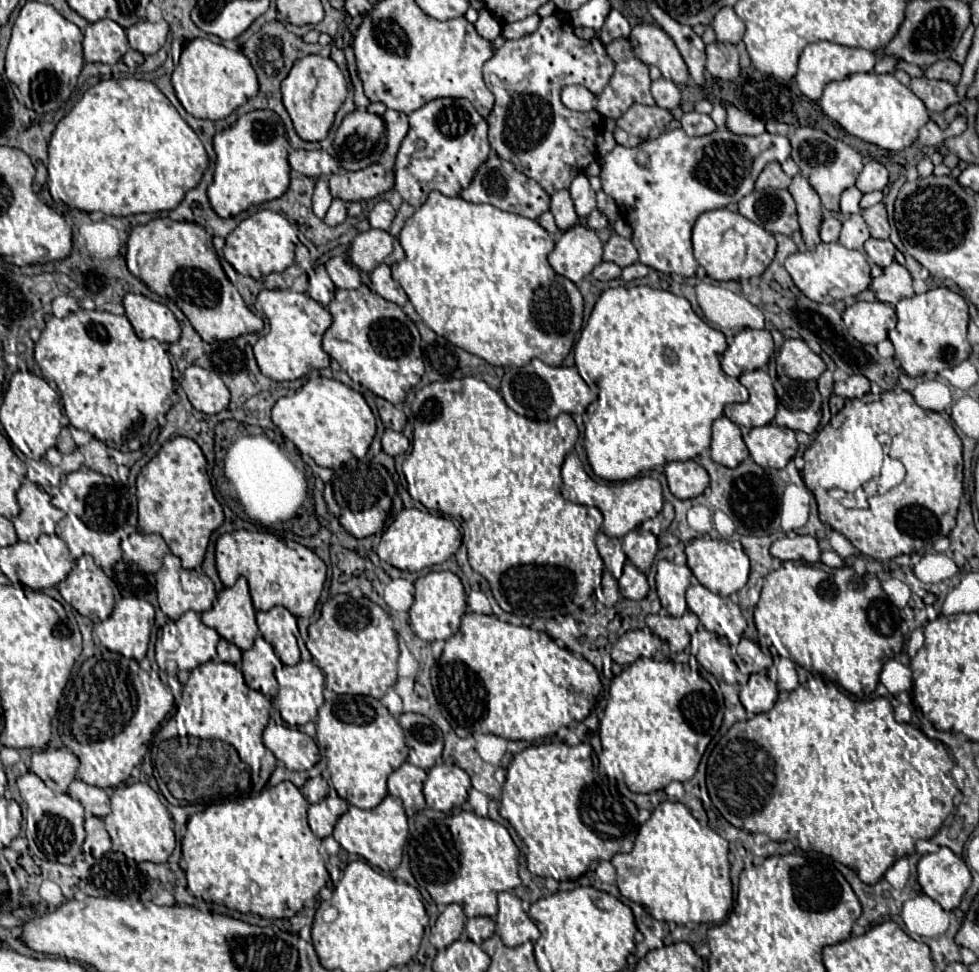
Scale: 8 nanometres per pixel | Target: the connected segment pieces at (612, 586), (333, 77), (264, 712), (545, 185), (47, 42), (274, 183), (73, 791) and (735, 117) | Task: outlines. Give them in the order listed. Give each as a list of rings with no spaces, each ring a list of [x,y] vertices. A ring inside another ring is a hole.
[[[604,571],[601,584],[596,588],[594,594],[596,600],[607,607],[614,606],[616,601],[620,599],[620,593],[618,593],[618,581],[610,575],[610,571]]]
[[[308,55],[294,63],[290,75],[282,81],[282,101],[284,107],[290,113],[290,119],[294,123],[296,133],[304,141],[324,141],[332,123],[336,111],[342,107],[346,99],[348,87],[342,71],[332,59],[320,57],[320,55]]]
[[[210,661],[196,667],[184,685],[182,703],[178,705],[176,715],[156,733],[153,740],[154,745],[158,745],[154,776],[159,792],[173,805],[181,805],[181,801],[212,805],[260,793],[276,767],[274,753],[270,753],[270,749],[266,749],[262,743],[262,731],[268,725],[268,719],[270,719],[270,701],[262,693],[252,691],[246,685],[242,671],[238,667],[218,661]]]
[[[556,15],[544,17],[538,25],[538,29],[530,35],[524,35],[520,39],[506,41],[490,61],[484,65],[484,81],[486,87],[494,93],[496,103],[492,113],[486,117],[488,121],[488,139],[492,149],[498,153],[498,157],[510,161],[520,173],[534,179],[548,195],[568,189],[570,181],[582,173],[590,161],[596,159],[596,135],[602,131],[602,115],[598,111],[570,111],[562,99],[562,87],[578,83],[590,89],[594,95],[602,93],[606,87],[606,81],[610,81],[610,73],[614,73],[614,61],[606,57],[606,49],[600,43],[600,39],[580,39],[574,35],[572,25],[566,21],[560,21]]]
[[[28,1],[14,27],[6,51],[6,77],[16,85],[18,101],[32,105],[36,113],[50,113],[58,109],[76,87],[78,75],[84,67],[83,33],[68,19],[64,19],[52,5]]]
[[[270,109],[250,111],[242,115],[232,127],[218,133],[214,137],[214,151],[218,155],[214,183],[208,187],[212,209],[220,217],[234,217],[248,207],[282,197],[290,183],[288,147],[286,129],[280,117]]]
[[[74,779],[68,787],[68,794],[84,805],[86,813],[92,813],[96,817],[106,817],[110,813],[108,791],[104,791],[100,787],[94,787],[94,785],[88,785],[80,779]]]
[[[720,101],[720,105],[726,109],[728,117],[726,117],[726,129],[730,133],[736,133],[736,135],[760,135],[764,133],[764,123],[752,115],[746,115],[742,113],[738,107],[734,107],[732,103],[724,103]]]

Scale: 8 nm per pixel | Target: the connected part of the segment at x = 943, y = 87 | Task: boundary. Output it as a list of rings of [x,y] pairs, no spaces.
[[[914,77],[910,83],[910,89],[914,95],[918,95],[926,109],[934,111],[946,111],[948,107],[960,103],[954,85],[948,81],[934,81],[934,79],[926,79],[926,77]]]

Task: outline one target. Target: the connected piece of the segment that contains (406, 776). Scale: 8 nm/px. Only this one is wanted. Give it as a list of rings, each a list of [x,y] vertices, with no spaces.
[[[408,761],[396,771],[392,771],[388,777],[388,791],[390,795],[402,799],[408,817],[414,817],[418,811],[426,807],[426,801],[422,795],[424,779],[426,779],[426,771],[410,765]]]

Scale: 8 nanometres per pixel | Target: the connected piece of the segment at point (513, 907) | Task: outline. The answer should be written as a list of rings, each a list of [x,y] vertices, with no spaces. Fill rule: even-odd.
[[[510,891],[498,895],[496,933],[500,935],[506,947],[518,947],[526,941],[536,941],[540,937],[538,927],[522,909],[522,901]]]

